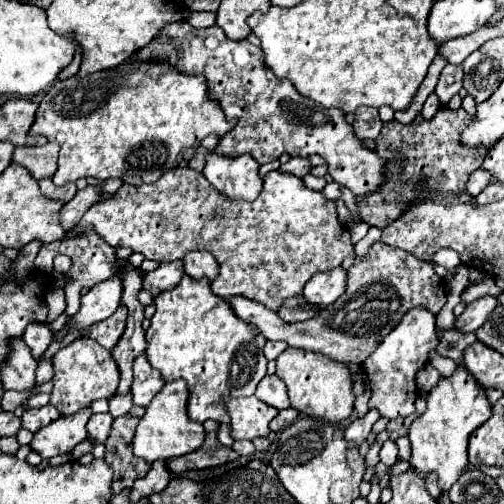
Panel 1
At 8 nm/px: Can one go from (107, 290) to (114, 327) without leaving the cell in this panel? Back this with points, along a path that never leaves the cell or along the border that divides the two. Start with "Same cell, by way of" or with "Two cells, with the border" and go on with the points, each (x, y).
Two cells, with the border (88, 334), (92, 325), (111, 317), (120, 308), (121, 304)

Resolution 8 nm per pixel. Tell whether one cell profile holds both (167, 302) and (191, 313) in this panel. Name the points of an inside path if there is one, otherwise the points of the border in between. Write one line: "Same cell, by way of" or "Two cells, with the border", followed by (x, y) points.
Same cell, by way of (174, 305)

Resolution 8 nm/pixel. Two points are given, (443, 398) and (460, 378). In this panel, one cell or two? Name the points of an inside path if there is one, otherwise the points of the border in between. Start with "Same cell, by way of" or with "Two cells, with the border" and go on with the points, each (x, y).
Same cell, by way of (457, 406)

